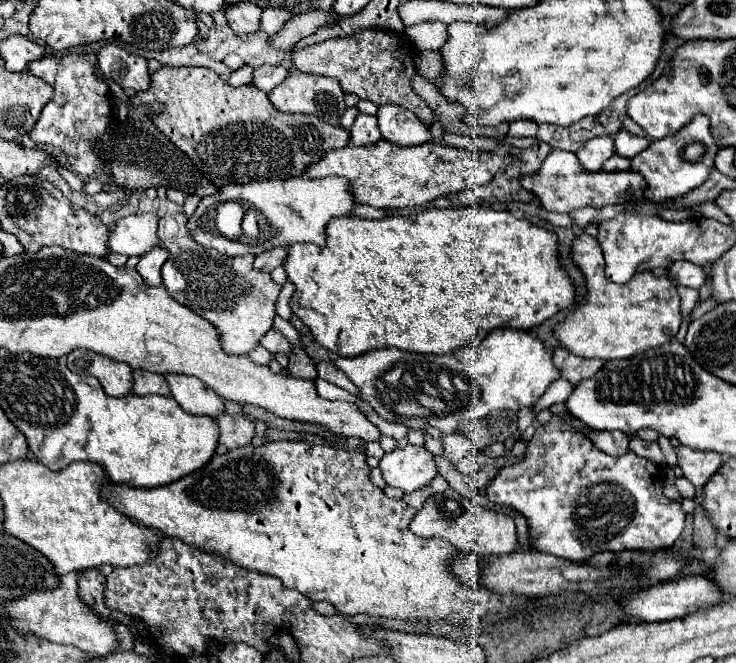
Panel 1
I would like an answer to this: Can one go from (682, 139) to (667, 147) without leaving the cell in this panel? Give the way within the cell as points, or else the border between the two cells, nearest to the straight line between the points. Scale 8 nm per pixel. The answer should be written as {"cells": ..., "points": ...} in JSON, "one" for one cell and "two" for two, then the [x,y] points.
{"cells":"one","points":[[672,140]]}

